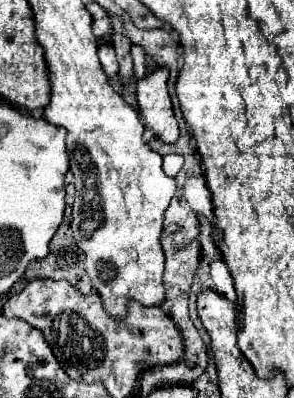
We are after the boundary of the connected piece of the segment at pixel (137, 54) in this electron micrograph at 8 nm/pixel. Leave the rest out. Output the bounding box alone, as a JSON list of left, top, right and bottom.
[132,46,144,78]

